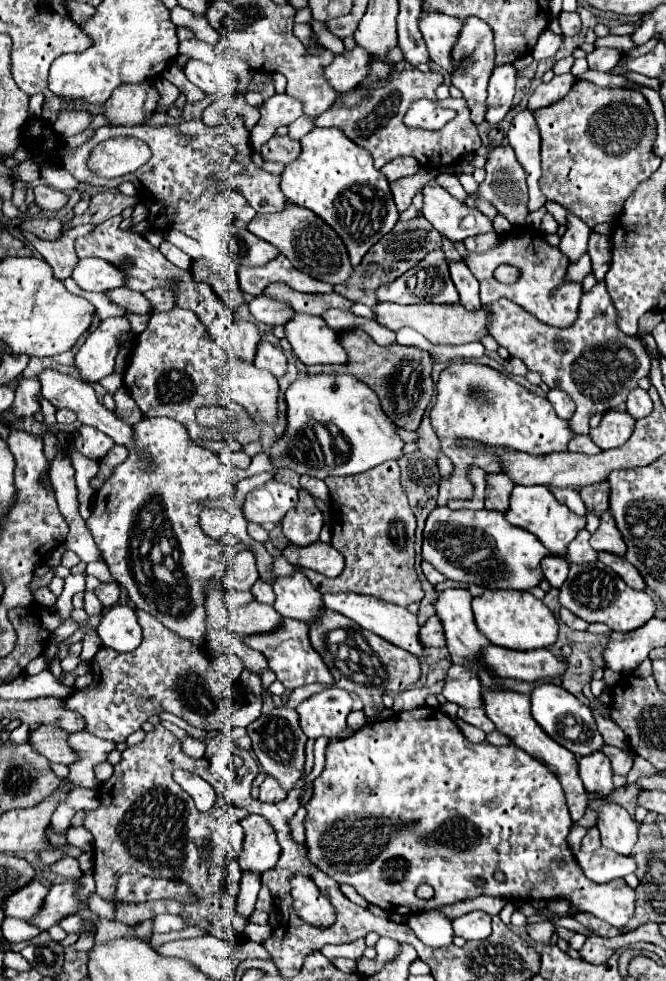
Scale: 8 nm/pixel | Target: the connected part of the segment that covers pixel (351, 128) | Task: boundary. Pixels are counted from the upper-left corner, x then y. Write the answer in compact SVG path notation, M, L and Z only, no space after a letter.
M394 68L394 76L390 76L390 80L382 80L382 84L374 84L374 92L370 92L370 96L362 100L362 104L354 104L354 108L342 108L342 104L334 104L330 110L326 110L316 118L316 126L340 128L350 140L354 140L354 144L366 148L372 154L374 166L378 170L396 156L412 156L426 170L438 170L458 164L464 154L472 154L482 146L477 127L470 120L470 111L464 98L438 101L443 107L455 109L457 114L440 130L434 132L412 130L402 122L408 106L414 100L418 98L437 100L436 88L440 84L442 84L442 74L438 72L432 70L420 72L414 68L406 68L400 72Z

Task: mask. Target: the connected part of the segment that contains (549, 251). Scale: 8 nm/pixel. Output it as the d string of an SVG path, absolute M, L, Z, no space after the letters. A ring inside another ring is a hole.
M524 228L522 236L516 236L516 238L508 236L508 238L504 238L504 242L498 248L490 250L490 252L484 252L484 254L470 254L468 252L466 264L472 270L472 274L476 276L476 280L480 282L482 304L490 304L494 300L508 298L508 300L514 300L516 304L520 304L530 314L534 314L540 322L554 326L554 328L568 328L578 318L582 284L574 284L574 282L564 280L568 260L566 260L566 256L562 256L562 252L558 248L548 246L542 232L538 234L534 230ZM500 264L512 264L512 266L520 268L520 272L522 272L520 280L510 286L496 282L492 278L492 274Z

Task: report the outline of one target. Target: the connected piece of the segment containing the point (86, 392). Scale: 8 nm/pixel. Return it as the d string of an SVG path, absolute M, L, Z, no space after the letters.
M42 368L42 372L38 374L38 380L42 384L42 396L56 408L68 408L68 410L74 410L78 414L78 420L82 424L88 424L88 426L94 426L98 430L102 430L104 434L108 434L116 444L128 448L128 450L136 450L134 446L134 430L130 424L122 422L120 418L116 418L116 414L112 414L110 410L106 410L102 404L98 404L96 400L96 394L92 390L92 386L88 382L82 382L78 378L72 378L72 376L66 376L58 370L52 370L52 368Z

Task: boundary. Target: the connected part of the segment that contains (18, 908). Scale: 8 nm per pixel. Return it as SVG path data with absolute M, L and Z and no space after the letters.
M32 880L26 888L18 890L4 902L4 912L20 920L32 920L38 914L38 908L42 906L46 892L46 886L42 886L38 880Z

